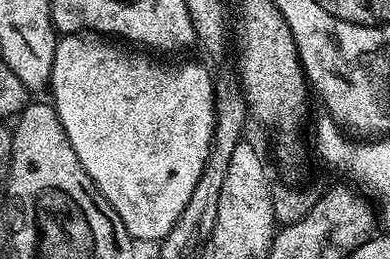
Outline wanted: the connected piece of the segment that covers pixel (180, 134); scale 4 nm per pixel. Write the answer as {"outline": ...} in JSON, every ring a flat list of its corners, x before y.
{"outline":[[92,32,66,34,58,37,48,89,53,90,51,105,67,132,67,140,71,140,71,148,75,148,75,156,79,156,79,164,83,164,87,176,91,176,98,192,111,204,111,208,115,208,115,212,119,212,119,220,123,220,129,235,139,241,149,240,160,243,161,239,167,236,167,232,171,232,175,220,179,220,179,212,183,212,187,200,191,200,191,191,195,189,195,184,199,184,203,164,209,155,209,145,213,139,215,126,215,104,213,103,215,78,214,75,209,75,207,67,200,66,197,62,185,62,182,66,168,66,165,62,152,62,149,59,152,57,148,53,134,52,132,49,124,50,124,48,129,49,108,37]]}

